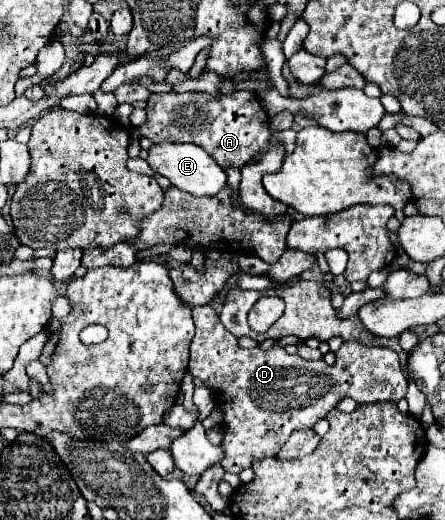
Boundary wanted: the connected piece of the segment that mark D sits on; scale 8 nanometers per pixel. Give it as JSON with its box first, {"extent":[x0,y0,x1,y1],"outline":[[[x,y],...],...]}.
{"extent":[190,305,406,473],"outline":[[[210,305],[194,307],[194,325],[196,335],[190,345],[190,373],[198,377],[214,395],[224,411],[222,421],[222,449],[224,459],[220,465],[228,473],[240,473],[242,469],[248,469],[254,459],[274,457],[282,445],[288,441],[292,431],[300,429],[312,429],[318,419],[326,417],[330,409],[336,407],[336,403],[344,397],[352,397],[356,403],[378,403],[378,401],[394,401],[398,403],[406,395],[406,375],[402,373],[398,353],[388,347],[370,347],[358,341],[346,341],[336,353],[336,363],[330,367],[320,361],[306,361],[298,355],[288,355],[284,347],[272,347],[268,351],[262,349],[242,349],[238,347],[238,341],[232,333],[224,329],[224,325],[218,319],[218,313]]]}

